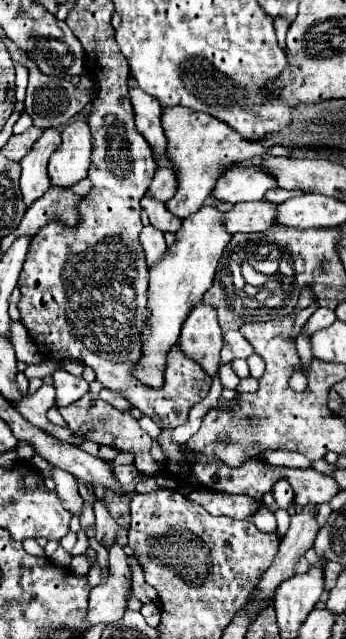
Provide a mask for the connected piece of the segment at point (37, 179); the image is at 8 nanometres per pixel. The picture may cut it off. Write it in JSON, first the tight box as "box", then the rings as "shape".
{"box":[20,129,60,205],"shape":[[[46,129],[42,137],[34,143],[32,151],[20,161],[22,165],[20,189],[26,205],[32,205],[36,197],[42,197],[50,189],[50,177],[46,165],[48,165],[48,157],[58,145],[60,145],[60,133],[56,129]]]}

